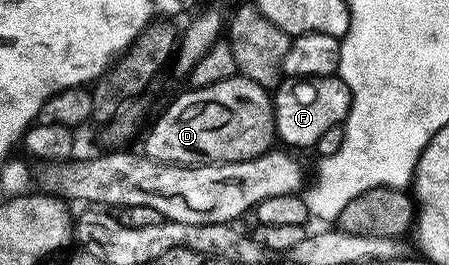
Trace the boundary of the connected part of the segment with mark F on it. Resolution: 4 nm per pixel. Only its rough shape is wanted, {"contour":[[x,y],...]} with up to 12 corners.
{"contour":[[339,75],[300,78],[274,92],[276,134],[311,149],[348,119]]}

